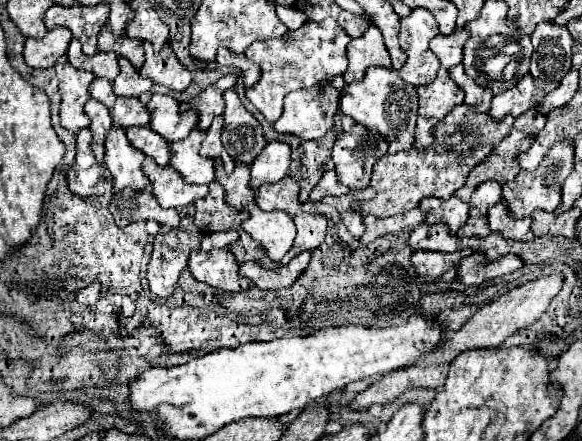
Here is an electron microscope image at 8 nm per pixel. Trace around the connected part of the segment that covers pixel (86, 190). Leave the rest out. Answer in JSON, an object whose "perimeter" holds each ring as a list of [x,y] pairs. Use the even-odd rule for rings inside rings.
{"perimeter":[[[88,128],[76,134],[76,160],[68,170],[68,186],[80,198],[102,196],[112,190],[110,172],[106,172],[106,166],[96,164],[90,140],[92,132]]]}

